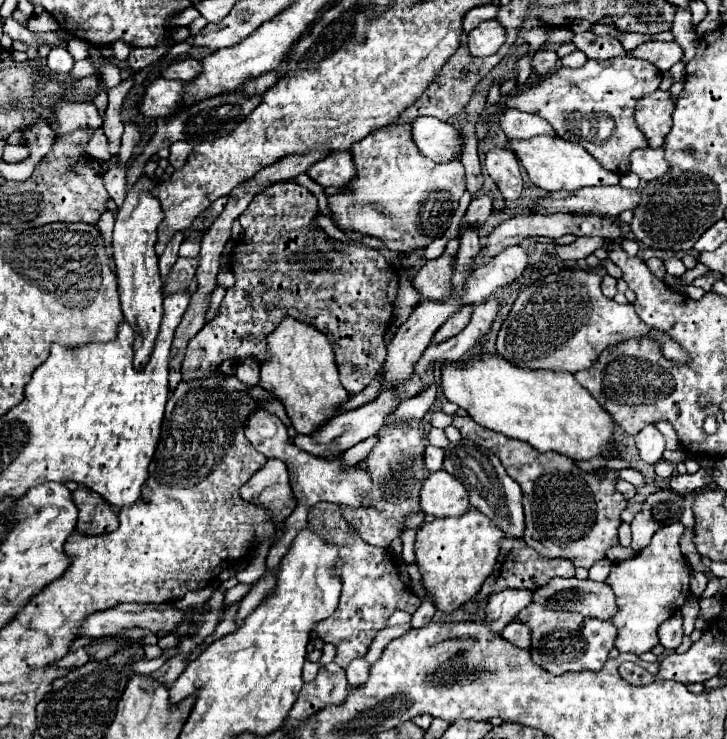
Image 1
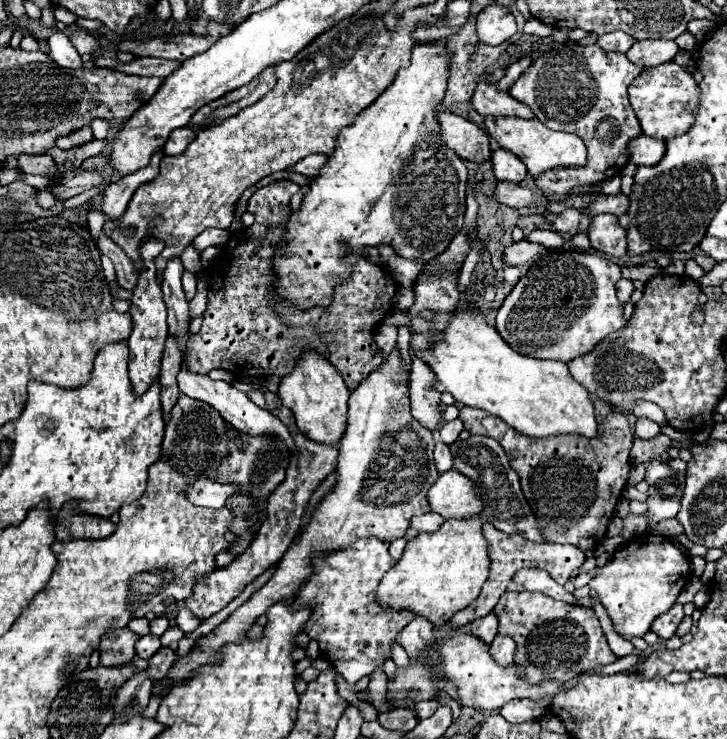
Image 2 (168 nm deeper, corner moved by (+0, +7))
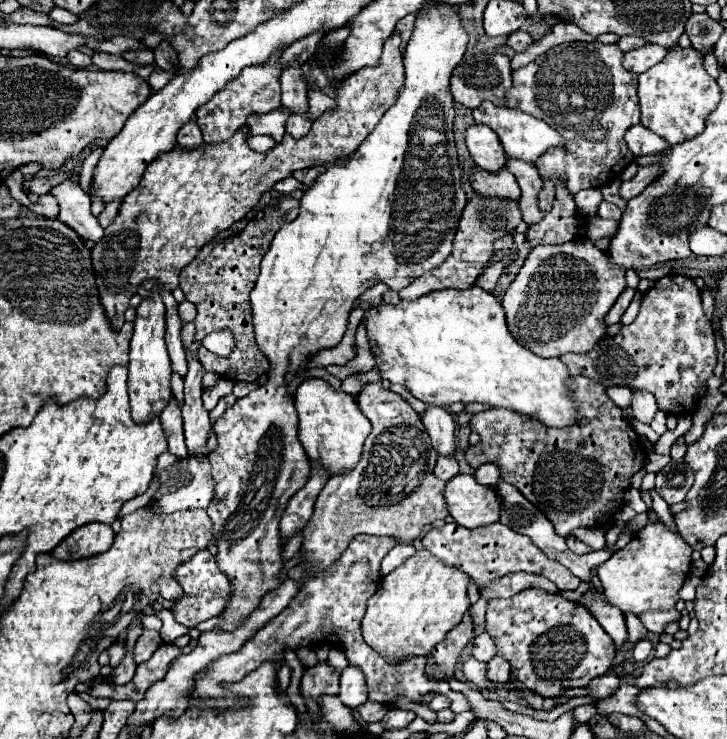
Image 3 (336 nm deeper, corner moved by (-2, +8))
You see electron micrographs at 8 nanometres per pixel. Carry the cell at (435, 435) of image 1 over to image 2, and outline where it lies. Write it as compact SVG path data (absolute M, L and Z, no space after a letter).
M460 419L448 421L448 423L444 423L444 425L438 429L440 439L442 439L446 445L454 443L454 441L458 439L458 433L460 433L460 431L462 431L462 421L460 421Z

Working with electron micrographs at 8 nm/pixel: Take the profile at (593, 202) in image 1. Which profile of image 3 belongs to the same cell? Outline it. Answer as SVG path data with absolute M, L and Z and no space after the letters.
M476 170L468 178L470 178L472 188L486 196L502 196L502 198L512 198L512 200L520 198L520 186L508 170L502 170L500 174Z

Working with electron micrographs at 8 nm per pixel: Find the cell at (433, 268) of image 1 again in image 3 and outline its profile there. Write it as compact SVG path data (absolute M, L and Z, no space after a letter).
M428 406L428 410L422 414L422 422L426 426L426 432L432 438L432 444L440 456L456 456L456 420L454 416L440 408L440 406Z

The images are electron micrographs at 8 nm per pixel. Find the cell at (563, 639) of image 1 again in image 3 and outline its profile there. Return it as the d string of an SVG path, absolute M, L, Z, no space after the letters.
M526 588L508 600L488 600L486 632L492 636L498 654L510 662L518 684L544 698L556 698L562 696L568 688L586 686L590 680L602 676L616 656L614 642L610 636L606 636L604 628L594 620L594 616L590 616L586 606L570 602L560 594L542 592L538 588Z

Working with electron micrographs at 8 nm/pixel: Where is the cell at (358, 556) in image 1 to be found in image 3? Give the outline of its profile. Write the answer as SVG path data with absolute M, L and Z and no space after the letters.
M360 534L354 536L354 540L350 540L344 554L330 568L316 570L314 578L312 578L312 570L288 570L288 578L300 582L300 590L292 598L288 608L282 614L274 616L264 628L260 628L254 634L254 638L250 638L250 642L246 642L238 652L234 652L234 656L222 656L222 660L218 660L218 664L214 664L214 668L210 668L206 676L198 676L198 684L194 684L192 700L196 700L198 696L214 696L214 700L222 700L222 696L226 696L226 688L222 688L224 682L230 684L242 680L242 676L250 674L254 668L258 668L258 664L266 660L274 660L274 664L280 666L284 662L282 654L286 648L298 650L302 646L312 646L312 644L330 644L334 648L342 648L348 662L362 668L370 692L382 692L390 698L405 696L410 701L418 703L426 692L436 690L450 698L452 702L450 708L456 714L464 710L472 710L466 696L452 692L446 682L434 682L426 678L424 658L410 658L404 664L390 666L362 638L360 622L366 612L368 598L376 592L376 586L380 582L380 562L394 546L396 542L390 538Z

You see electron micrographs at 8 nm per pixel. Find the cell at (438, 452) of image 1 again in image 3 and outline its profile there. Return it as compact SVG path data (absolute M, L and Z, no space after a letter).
M440 456L438 462L436 462L436 468L434 468L434 476L448 482L450 478L454 478L458 474L458 462L454 458L448 458L448 456Z

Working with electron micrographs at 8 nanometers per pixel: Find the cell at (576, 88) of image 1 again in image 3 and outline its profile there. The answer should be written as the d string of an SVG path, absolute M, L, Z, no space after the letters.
M570 42L550 48L546 54L538 56L528 66L522 66L512 72L512 88L506 92L506 106L522 110L538 120L550 124L564 140L566 148L552 148L546 156L538 158L536 168L544 178L544 188L540 192L538 204L542 212L550 212L552 200L555 199L556 180L558 174L566 174L566 186L570 194L588 188L602 188L612 180L620 178L624 168L634 162L634 154L630 152L628 144L624 142L624 132L640 122L640 106L636 96L638 76L622 68L624 52L616 48L616 44L600 44L600 42Z

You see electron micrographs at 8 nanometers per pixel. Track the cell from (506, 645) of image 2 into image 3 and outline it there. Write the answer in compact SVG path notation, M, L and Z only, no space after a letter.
M494 656L488 662L488 680L492 680L492 684L504 684L510 680L510 664L502 658L502 656Z

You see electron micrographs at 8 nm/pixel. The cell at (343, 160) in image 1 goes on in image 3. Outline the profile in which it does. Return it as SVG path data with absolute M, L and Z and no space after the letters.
M316 166L316 168L310 168L310 170L298 170L298 172L294 172L294 178L296 178L298 182L302 182L302 184L310 186L310 184L314 184L316 176L318 176L318 174L322 174L324 170L326 170L324 166Z

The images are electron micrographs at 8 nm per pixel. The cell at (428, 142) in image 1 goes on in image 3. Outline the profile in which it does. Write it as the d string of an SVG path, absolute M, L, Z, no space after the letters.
M478 124L470 126L466 130L466 144L476 166L480 166L482 170L500 172L502 168L506 168L508 156L506 152L502 152L502 144L490 128Z

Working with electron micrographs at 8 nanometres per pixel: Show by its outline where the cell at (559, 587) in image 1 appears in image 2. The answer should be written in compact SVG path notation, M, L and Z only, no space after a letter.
M522 569L518 571L510 585L508 591L540 591L552 599L564 601L564 603L578 603L578 599L566 591L564 585L556 585L556 581L552 581L550 573L544 573L540 569Z

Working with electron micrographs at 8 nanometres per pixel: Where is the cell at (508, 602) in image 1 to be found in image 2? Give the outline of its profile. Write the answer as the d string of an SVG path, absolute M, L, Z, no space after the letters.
M490 613L490 615L482 617L482 619L476 619L476 621L472 623L470 631L472 631L476 637L480 637L486 645L490 645L490 641L492 641L492 639L496 637L496 633L498 633L496 613Z

